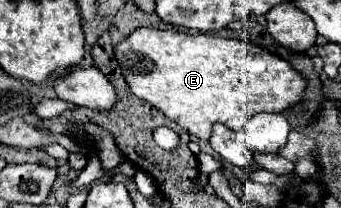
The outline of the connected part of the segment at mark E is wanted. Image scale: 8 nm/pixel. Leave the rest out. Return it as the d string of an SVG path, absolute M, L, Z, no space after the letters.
M137 28L131 36L127 36L121 44L115 46L115 56L117 56L117 62L119 66L123 68L123 76L131 88L131 92L137 96L137 98L143 98L145 102L157 106L167 118L171 118L173 122L177 122L179 126L183 126L183 130L187 130L191 136L199 138L199 140L209 140L211 138L211 130L213 130L213 124L221 122L225 124L227 128L231 130L243 130L245 122L259 114L259 112L285 112L289 110L291 106L295 106L301 98L303 98L303 92L307 88L307 80L283 58L279 58L277 54L269 52L269 50L263 50L255 44L249 44L245 40L229 40L229 38L221 38L221 36L213 36L213 34L185 34L185 32L175 32L175 30L155 30L155 28Z

